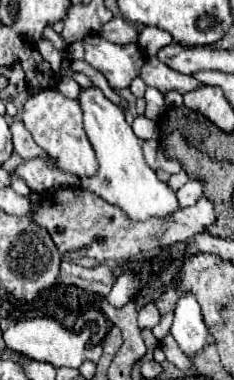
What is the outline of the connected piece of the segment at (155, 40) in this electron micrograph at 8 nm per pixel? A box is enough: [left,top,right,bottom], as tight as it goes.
[138,27,174,57]

